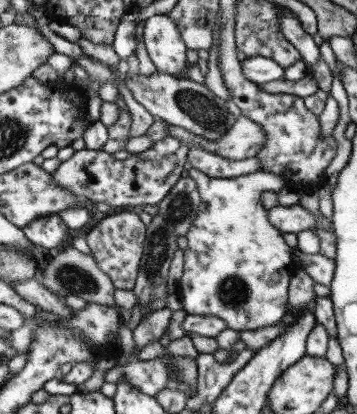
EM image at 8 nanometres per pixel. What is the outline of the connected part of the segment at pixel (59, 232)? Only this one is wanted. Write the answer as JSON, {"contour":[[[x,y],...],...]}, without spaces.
{"contour":[[[58,214],[39,215],[21,227],[22,233],[44,253],[60,249],[60,243],[68,237],[68,227]]]}

